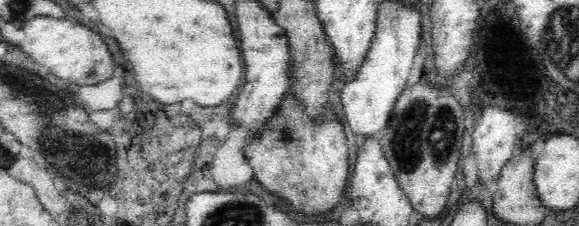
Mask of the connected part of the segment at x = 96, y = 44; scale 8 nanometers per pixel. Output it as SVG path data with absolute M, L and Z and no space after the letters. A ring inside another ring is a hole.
M35 17L29 20L22 27L25 39L18 45L27 57L31 57L33 62L47 65L52 74L57 76L63 83L71 82L75 85L98 85L107 81L113 75L113 57L107 49L107 45L103 43L103 39L97 35L98 31L91 30L81 25L76 19L56 19L53 17Z

